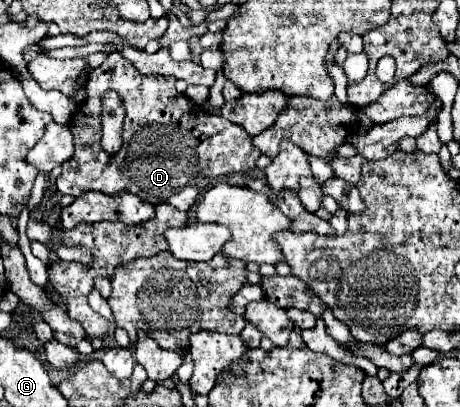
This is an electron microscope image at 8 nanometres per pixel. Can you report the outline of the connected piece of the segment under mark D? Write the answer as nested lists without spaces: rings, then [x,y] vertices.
[[[117,52],[109,54],[107,60],[89,74],[89,78],[91,78],[91,76],[113,76],[113,90],[117,90],[117,92],[121,94],[123,102],[125,102],[127,116],[125,116],[125,124],[123,124],[123,130],[125,130],[125,132],[123,132],[123,146],[121,146],[121,150],[119,150],[117,154],[109,156],[109,154],[101,148],[101,140],[99,140],[99,138],[101,138],[101,116],[99,116],[99,114],[89,114],[89,116],[85,116],[83,112],[75,110],[75,114],[73,114],[71,120],[69,120],[69,128],[71,128],[71,134],[73,134],[73,140],[75,140],[75,152],[73,152],[73,156],[61,166],[61,174],[59,174],[59,178],[55,180],[55,186],[57,186],[57,190],[59,190],[61,194],[79,196],[79,194],[89,192],[89,190],[97,190],[97,192],[105,192],[105,194],[137,192],[137,196],[141,196],[143,200],[149,200],[151,204],[161,204],[161,202],[165,202],[165,204],[171,204],[171,206],[175,206],[175,208],[179,208],[179,210],[187,212],[187,210],[199,200],[199,196],[203,194],[203,190],[209,186],[209,182],[211,182],[213,178],[227,176],[227,174],[231,174],[231,172],[245,172],[245,170],[255,168],[255,162],[257,162],[257,158],[261,156],[261,152],[257,152],[257,148],[253,148],[251,136],[249,136],[241,126],[229,124],[229,120],[225,120],[225,118],[221,118],[221,116],[213,116],[213,114],[209,114],[209,112],[205,114],[203,106],[191,102],[187,96],[181,96],[181,94],[175,90],[175,82],[177,82],[177,80],[173,80],[173,76],[141,76],[141,74],[137,72],[137,68],[135,68],[133,64],[129,64],[129,60],[125,60],[125,58],[123,58],[121,54],[117,54]]]

